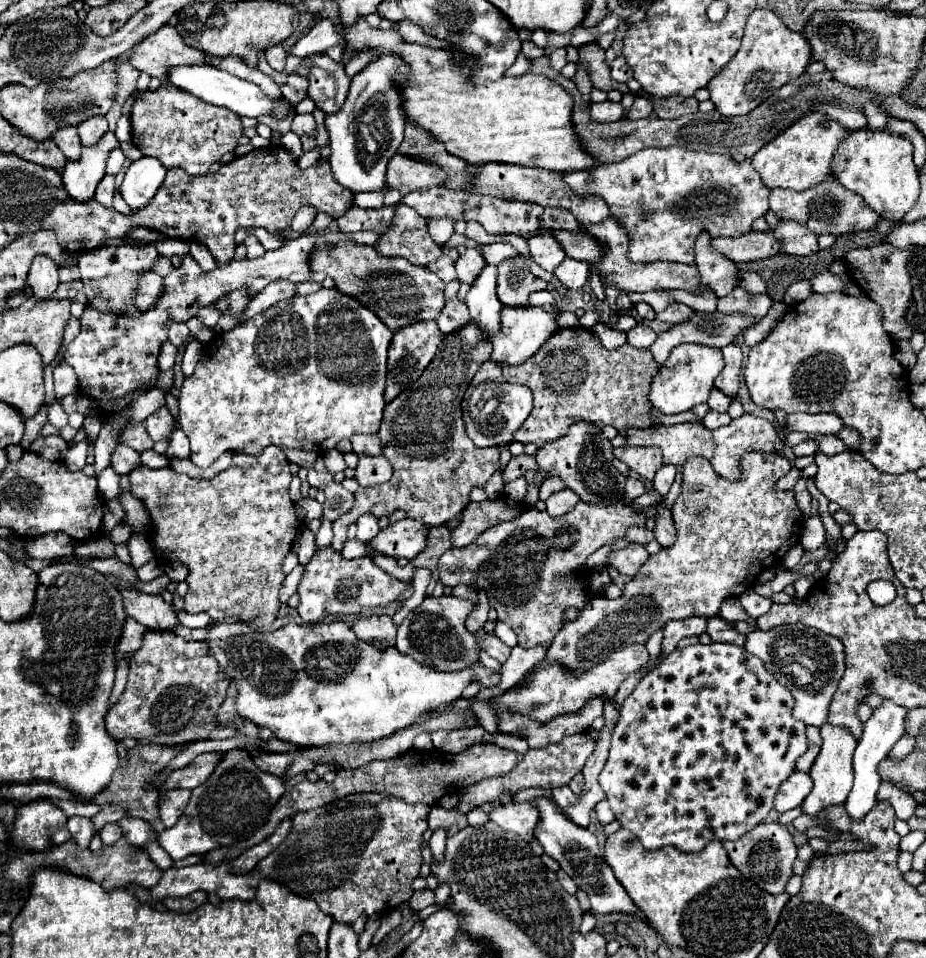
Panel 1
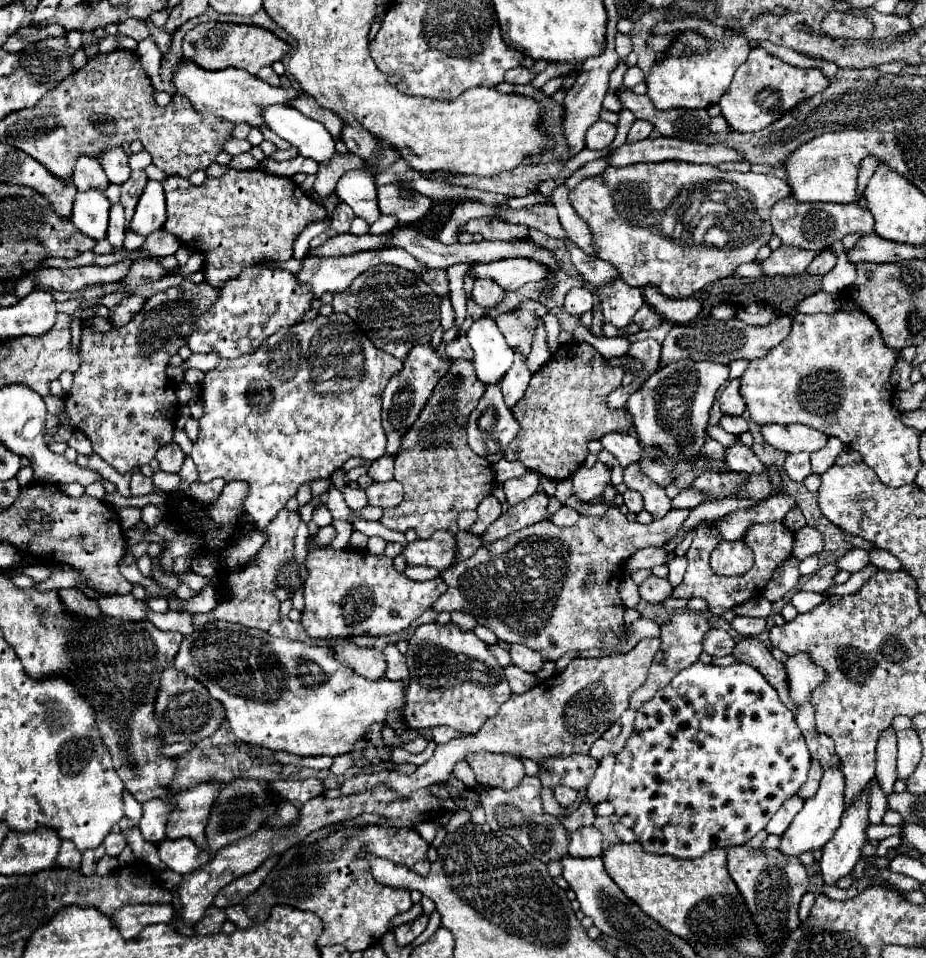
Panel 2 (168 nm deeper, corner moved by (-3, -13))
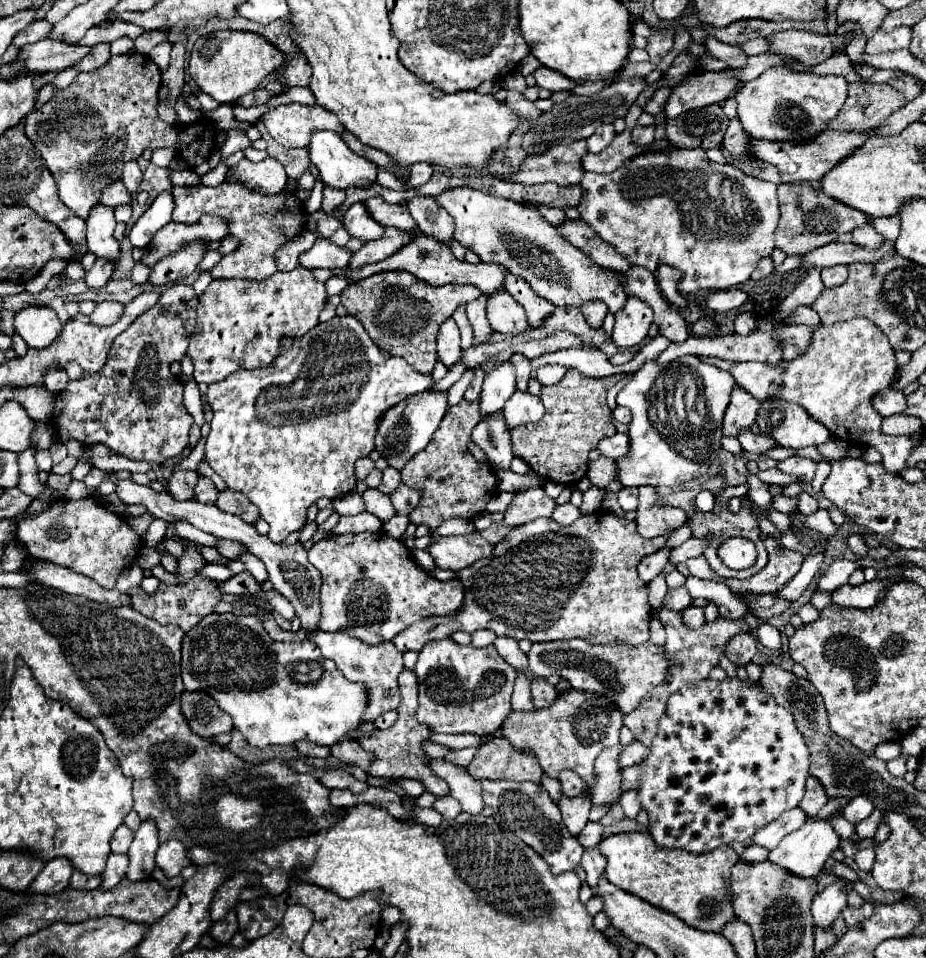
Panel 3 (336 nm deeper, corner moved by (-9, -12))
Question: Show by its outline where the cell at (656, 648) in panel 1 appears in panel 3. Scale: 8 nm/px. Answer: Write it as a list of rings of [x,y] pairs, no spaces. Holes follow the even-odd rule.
[[[630,742],[628,746],[622,746],[622,752],[620,752],[620,766],[626,768],[626,766],[634,766],[638,764],[644,756],[648,756],[648,748],[642,744],[642,742]]]

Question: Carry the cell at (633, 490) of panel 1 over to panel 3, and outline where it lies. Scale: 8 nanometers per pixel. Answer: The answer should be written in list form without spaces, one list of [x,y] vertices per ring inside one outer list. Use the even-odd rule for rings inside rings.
[[[624,488],[622,492],[618,492],[618,502],[620,502],[624,512],[636,510],[636,506],[638,506],[638,488]]]

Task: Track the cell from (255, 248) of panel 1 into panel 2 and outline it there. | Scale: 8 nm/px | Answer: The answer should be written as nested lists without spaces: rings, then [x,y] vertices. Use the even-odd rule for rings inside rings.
[[[266,265],[246,267],[236,279],[226,281],[218,289],[216,303],[196,319],[188,347],[192,353],[218,353],[222,359],[238,359],[240,355],[254,353],[278,329],[300,323],[312,299],[312,289],[300,283],[290,271]]]

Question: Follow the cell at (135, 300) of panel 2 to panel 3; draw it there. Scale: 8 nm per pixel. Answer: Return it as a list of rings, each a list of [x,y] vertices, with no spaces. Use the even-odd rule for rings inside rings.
[[[102,302],[92,312],[90,322],[98,324],[98,326],[110,326],[120,318],[122,312],[124,312],[124,304],[120,304],[120,302]]]

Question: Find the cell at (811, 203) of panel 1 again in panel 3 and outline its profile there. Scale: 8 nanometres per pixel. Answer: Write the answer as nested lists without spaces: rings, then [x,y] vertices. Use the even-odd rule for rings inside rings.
[[[780,184],[778,200],[782,218],[776,228],[776,246],[786,254],[806,254],[814,248],[834,242],[836,236],[852,232],[856,226],[864,226],[868,222],[868,216],[864,212],[840,204],[838,200],[828,198],[808,184]]]

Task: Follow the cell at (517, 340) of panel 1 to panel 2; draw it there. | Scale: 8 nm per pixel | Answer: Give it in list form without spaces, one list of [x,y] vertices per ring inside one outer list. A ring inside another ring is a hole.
[[[516,355],[510,371],[506,373],[506,379],[502,379],[502,383],[500,383],[502,395],[510,409],[524,397],[530,377],[532,377],[532,373],[526,367],[526,359],[522,359],[522,355]]]

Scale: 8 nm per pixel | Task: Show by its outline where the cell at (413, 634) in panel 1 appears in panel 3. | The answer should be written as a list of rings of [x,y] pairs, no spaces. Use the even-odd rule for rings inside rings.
[[[452,638],[428,642],[418,654],[414,672],[420,686],[416,720],[430,726],[432,732],[488,734],[498,730],[512,710],[510,696],[516,670],[500,658],[494,646],[462,646]]]

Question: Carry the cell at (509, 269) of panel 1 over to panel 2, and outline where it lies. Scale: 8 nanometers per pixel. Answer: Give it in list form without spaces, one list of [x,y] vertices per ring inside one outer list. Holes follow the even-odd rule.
[[[526,301],[520,305],[518,311],[500,315],[496,319],[496,325],[502,331],[508,347],[512,347],[512,351],[520,353],[522,357],[528,357],[532,351],[532,341],[534,341],[534,331],[538,327],[538,319],[544,317],[546,313],[548,309],[542,303]]]

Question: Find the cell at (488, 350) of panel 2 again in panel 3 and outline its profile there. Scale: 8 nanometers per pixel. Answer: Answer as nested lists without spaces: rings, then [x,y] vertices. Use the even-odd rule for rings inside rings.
[[[510,360],[496,362],[492,372],[488,372],[482,392],[480,392],[480,412],[482,416],[494,414],[504,408],[504,402],[516,390],[516,370]]]

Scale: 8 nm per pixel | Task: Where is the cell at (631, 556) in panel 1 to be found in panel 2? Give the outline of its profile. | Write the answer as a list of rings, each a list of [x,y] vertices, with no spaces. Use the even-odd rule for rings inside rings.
[[[648,577],[642,585],[640,585],[640,595],[644,597],[646,603],[650,605],[660,605],[662,601],[666,601],[668,597],[672,597],[674,587],[670,585],[668,579],[660,579],[660,577]]]

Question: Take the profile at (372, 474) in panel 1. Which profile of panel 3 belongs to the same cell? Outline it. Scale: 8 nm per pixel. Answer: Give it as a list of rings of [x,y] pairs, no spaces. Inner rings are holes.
[[[400,484],[400,486],[392,492],[390,500],[392,500],[392,506],[396,508],[396,514],[404,514],[404,516],[406,516],[406,514],[410,514],[412,508],[418,506],[420,494],[418,494],[416,490],[408,488],[406,484]]]

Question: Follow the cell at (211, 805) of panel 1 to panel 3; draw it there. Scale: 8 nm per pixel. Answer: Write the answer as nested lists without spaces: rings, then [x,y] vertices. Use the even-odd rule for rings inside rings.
[[[168,840],[160,844],[156,852],[156,866],[160,866],[166,876],[178,876],[186,866],[192,866],[188,850],[178,840]]]

